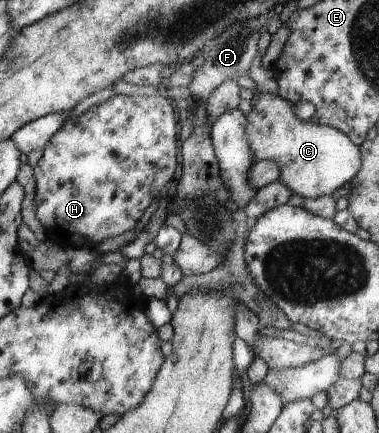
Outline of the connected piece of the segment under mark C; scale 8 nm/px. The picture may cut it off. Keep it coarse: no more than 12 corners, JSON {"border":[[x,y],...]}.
{"border":[[273,93],[252,98],[256,161],[305,199],[332,195],[359,172],[359,146],[303,120]]}

